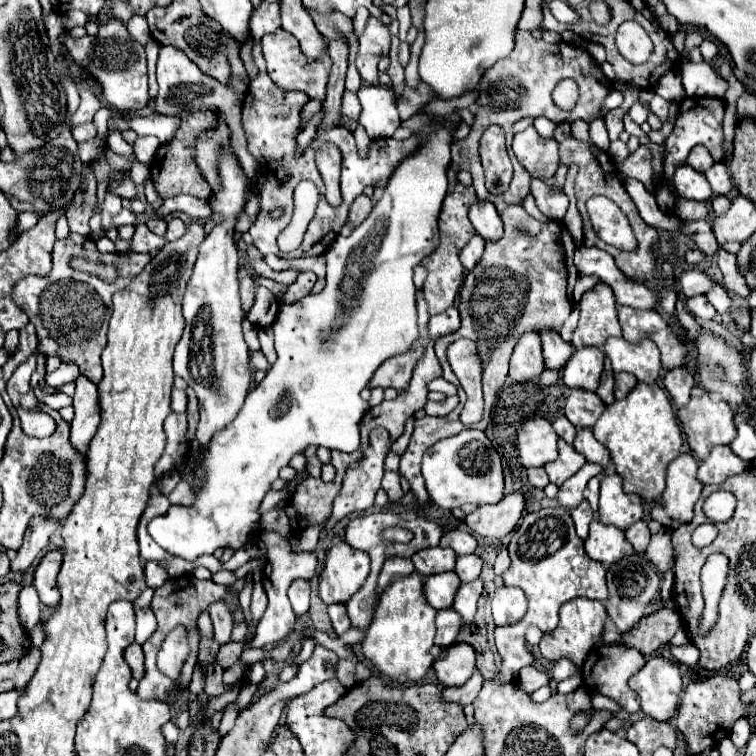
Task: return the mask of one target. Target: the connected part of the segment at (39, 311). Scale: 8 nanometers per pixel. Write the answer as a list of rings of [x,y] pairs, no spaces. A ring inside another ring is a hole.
[[[69,233],[65,239],[55,241],[51,259],[53,259],[53,269],[49,271],[49,275],[43,275],[43,277],[33,275],[33,277],[21,279],[15,285],[13,299],[27,313],[29,321],[37,329],[39,353],[43,351],[43,355],[55,355],[63,363],[75,363],[87,379],[91,379],[93,383],[99,383],[103,379],[99,357],[107,343],[111,295],[121,287],[127,287],[127,283],[131,283],[131,279],[139,275],[141,269],[151,261],[151,255],[149,253],[101,253],[95,247],[95,241],[91,241],[89,237]],[[71,255],[85,255],[91,261],[113,263],[119,267],[119,277],[113,283],[107,283],[95,275],[75,271],[69,267]],[[99,313],[103,313],[101,325],[99,325]]]

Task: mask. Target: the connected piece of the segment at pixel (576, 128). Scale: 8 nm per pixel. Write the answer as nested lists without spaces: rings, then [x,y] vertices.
[[[577,119],[571,124],[571,133],[579,140],[583,140],[585,142],[591,141],[589,136],[589,124],[582,119]]]

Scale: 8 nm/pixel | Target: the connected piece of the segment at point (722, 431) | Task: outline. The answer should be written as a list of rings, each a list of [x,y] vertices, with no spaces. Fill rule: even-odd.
[[[695,385],[693,391],[691,391],[691,401],[681,407],[677,411],[677,417],[679,417],[679,423],[681,423],[681,429],[683,433],[687,435],[687,443],[691,447],[691,451],[695,453],[697,459],[705,459],[713,447],[717,445],[729,445],[735,435],[737,435],[737,429],[733,425],[733,415],[735,411],[729,407],[729,403],[725,401],[715,401],[703,387]]]

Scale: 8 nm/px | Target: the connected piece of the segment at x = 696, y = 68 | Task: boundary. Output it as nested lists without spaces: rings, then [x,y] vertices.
[[[687,63],[681,67],[683,77],[683,89],[689,97],[717,97],[723,99],[725,91],[729,89],[729,83],[719,77],[711,67],[703,67],[705,63]]]

